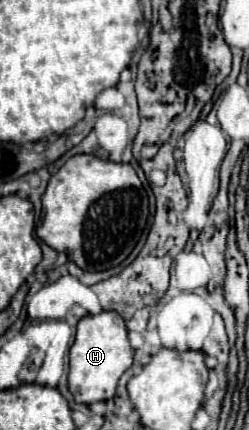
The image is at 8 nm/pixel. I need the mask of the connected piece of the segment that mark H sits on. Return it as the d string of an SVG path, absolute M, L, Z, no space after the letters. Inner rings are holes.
M102 311L98 315L86 315L78 323L74 345L70 347L70 371L68 371L68 389L74 395L76 403L96 403L108 401L116 395L116 385L120 375L132 365L132 347L128 343L128 331L114 311Z

